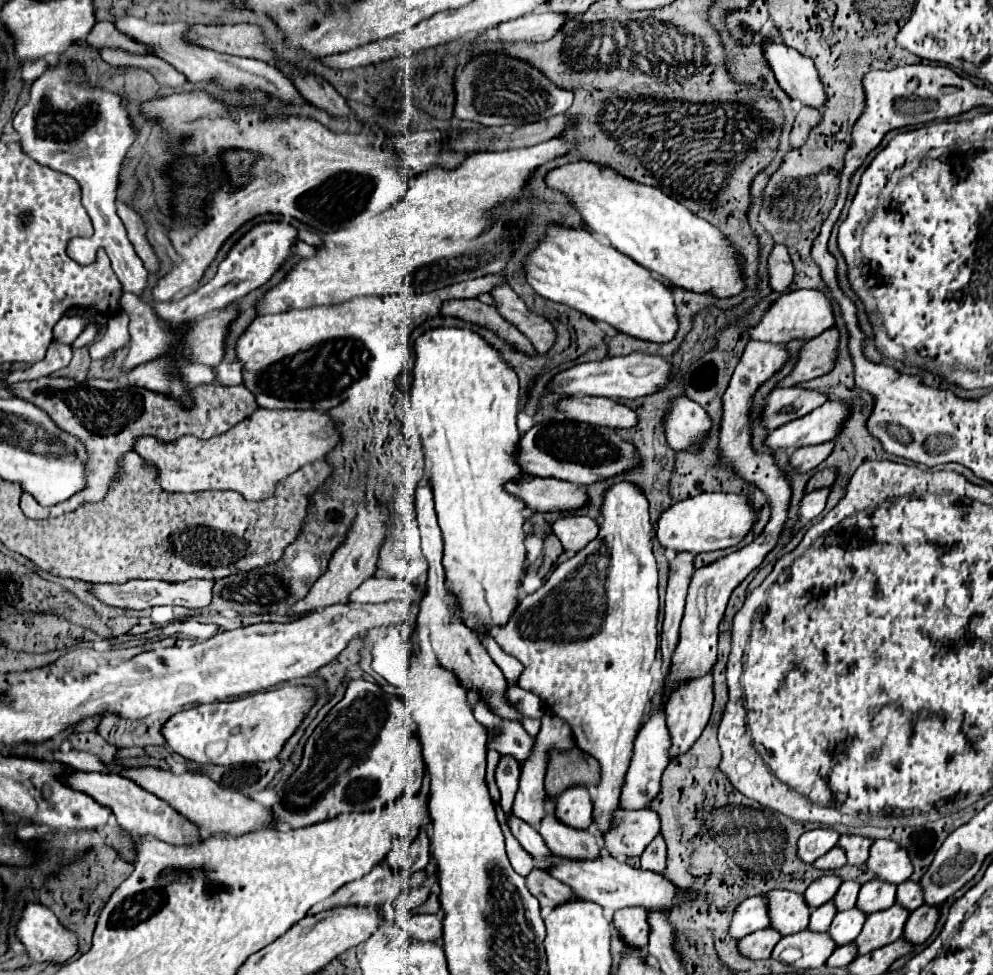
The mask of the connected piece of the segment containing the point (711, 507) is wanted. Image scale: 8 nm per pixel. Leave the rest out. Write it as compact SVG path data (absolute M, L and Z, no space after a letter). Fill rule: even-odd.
M700 494L696 498L688 498L672 504L658 518L658 542L664 548L674 552L708 552L708 550L724 550L736 546L746 532L756 522L756 514L752 506L748 506L744 496L736 494Z

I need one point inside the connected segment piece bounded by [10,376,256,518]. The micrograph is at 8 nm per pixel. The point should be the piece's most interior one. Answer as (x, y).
(106, 416)

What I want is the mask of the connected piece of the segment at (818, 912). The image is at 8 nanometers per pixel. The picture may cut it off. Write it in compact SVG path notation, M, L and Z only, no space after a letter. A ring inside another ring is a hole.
M826 902L822 904L820 908L816 908L812 914L810 914L810 924L808 924L808 930L812 932L826 932L832 918L836 914L836 908L832 902Z

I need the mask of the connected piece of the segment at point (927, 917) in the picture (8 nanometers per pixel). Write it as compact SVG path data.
M922 904L922 906L916 908L914 912L910 912L902 936L904 936L910 944L922 944L922 942L928 940L930 934L934 932L936 922L938 922L938 908L936 908L936 906Z

